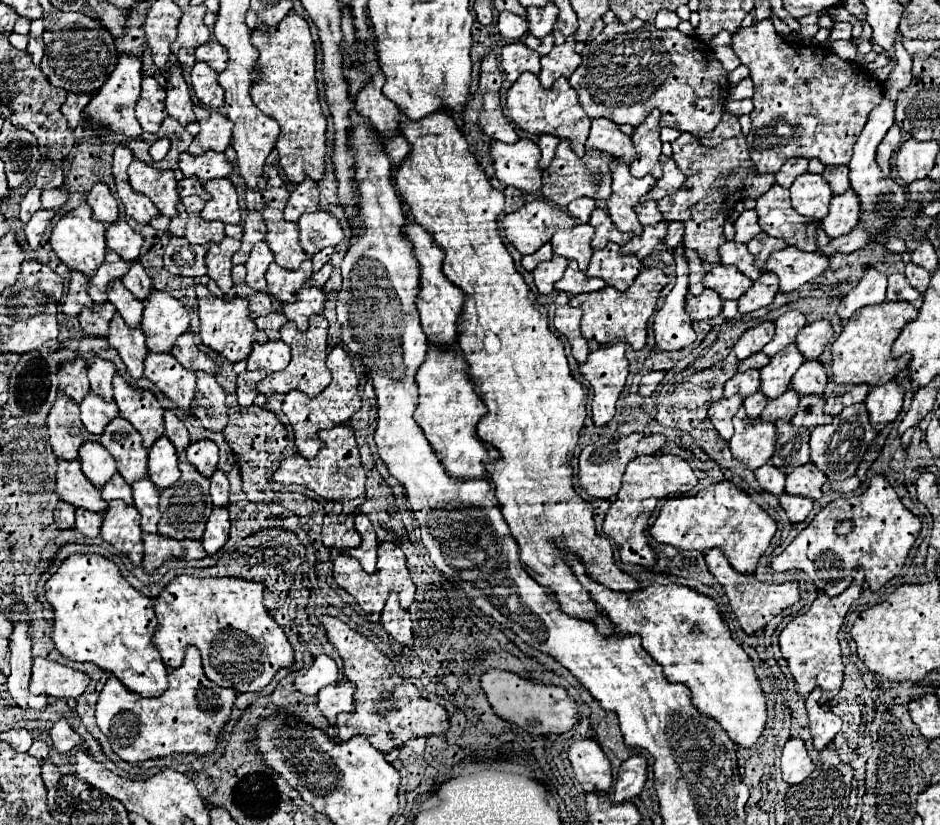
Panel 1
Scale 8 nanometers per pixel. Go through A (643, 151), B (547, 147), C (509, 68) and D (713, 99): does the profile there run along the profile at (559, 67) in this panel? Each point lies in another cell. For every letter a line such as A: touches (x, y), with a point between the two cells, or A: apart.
A: apart
B: apart
C: touches (540, 65)
D: touches (576, 68)

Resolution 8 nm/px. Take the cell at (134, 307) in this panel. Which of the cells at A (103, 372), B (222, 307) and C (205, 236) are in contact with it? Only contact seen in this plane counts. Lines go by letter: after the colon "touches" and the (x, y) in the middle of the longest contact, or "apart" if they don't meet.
A: apart
B: apart
C: apart

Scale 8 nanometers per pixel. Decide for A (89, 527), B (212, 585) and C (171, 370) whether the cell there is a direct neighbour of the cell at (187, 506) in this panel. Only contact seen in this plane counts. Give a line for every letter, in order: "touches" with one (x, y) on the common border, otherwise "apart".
A: apart
B: apart
C: apart

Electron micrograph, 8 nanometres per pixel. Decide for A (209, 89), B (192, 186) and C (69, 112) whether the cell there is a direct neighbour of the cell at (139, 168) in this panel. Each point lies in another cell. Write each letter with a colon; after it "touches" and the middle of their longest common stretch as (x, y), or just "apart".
A: apart
B: touches (178, 190)
C: apart

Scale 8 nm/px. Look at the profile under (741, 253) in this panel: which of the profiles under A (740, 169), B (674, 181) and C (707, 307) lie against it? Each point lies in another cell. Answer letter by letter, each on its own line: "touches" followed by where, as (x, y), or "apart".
A: touches (718, 250)
B: apart
C: apart

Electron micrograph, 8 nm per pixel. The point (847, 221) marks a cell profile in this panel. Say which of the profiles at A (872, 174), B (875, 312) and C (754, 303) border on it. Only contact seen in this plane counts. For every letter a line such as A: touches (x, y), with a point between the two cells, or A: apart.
A: touches (859, 204)
B: apart
C: apart

